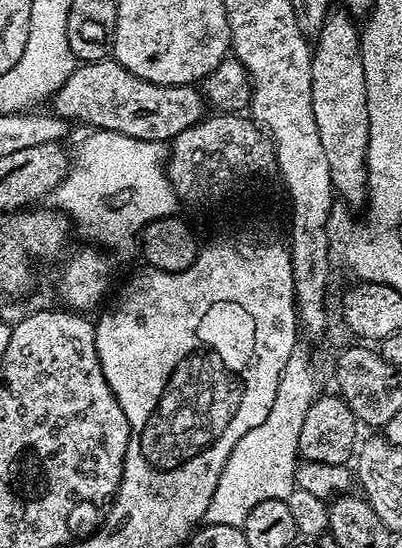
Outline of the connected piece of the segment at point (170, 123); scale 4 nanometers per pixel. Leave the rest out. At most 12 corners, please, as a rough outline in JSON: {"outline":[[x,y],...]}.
{"outline":[[76,65],[54,113],[170,143],[205,117],[194,85]]}

